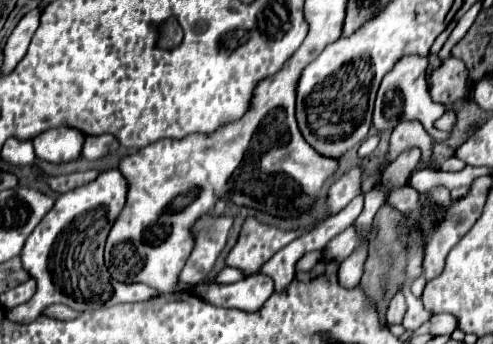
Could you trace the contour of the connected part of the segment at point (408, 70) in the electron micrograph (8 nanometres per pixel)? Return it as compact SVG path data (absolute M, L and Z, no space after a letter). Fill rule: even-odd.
M407 55L405 59L401 59L393 71L389 71L379 87L377 93L377 101L375 101L375 111L373 111L373 127L377 133L385 133L385 131L393 131L395 125L399 121L405 119L417 119L425 125L427 133L431 133L431 137L437 141L445 141L449 137L449 133L445 131L437 131L433 127L433 123L447 111L447 107L443 103L435 103L429 95L427 89L427 79L425 79L425 71L427 71L427 57L419 57L419 55Z

